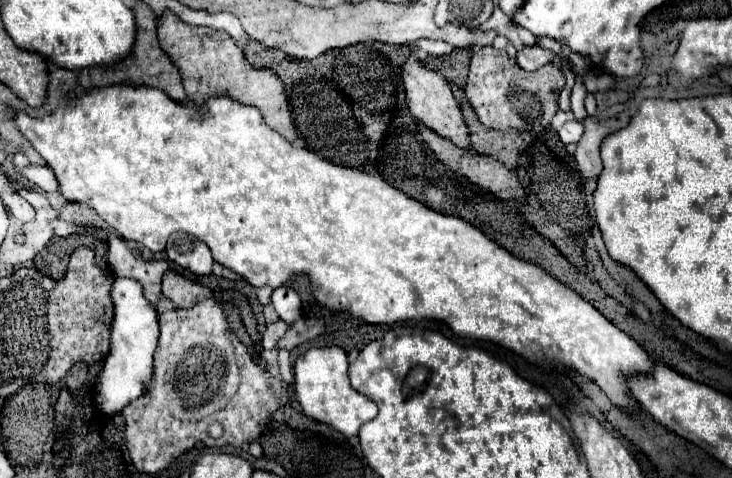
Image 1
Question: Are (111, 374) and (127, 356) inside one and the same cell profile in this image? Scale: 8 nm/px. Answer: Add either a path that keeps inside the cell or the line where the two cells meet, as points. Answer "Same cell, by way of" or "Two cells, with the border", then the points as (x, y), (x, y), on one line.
Same cell, by way of (119, 364)

